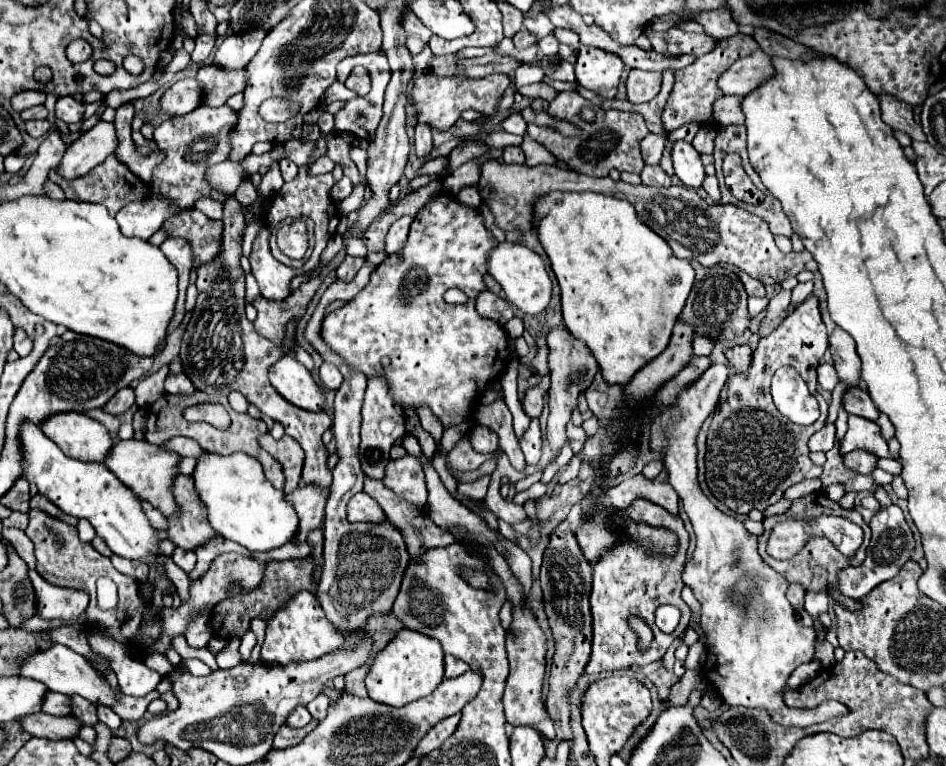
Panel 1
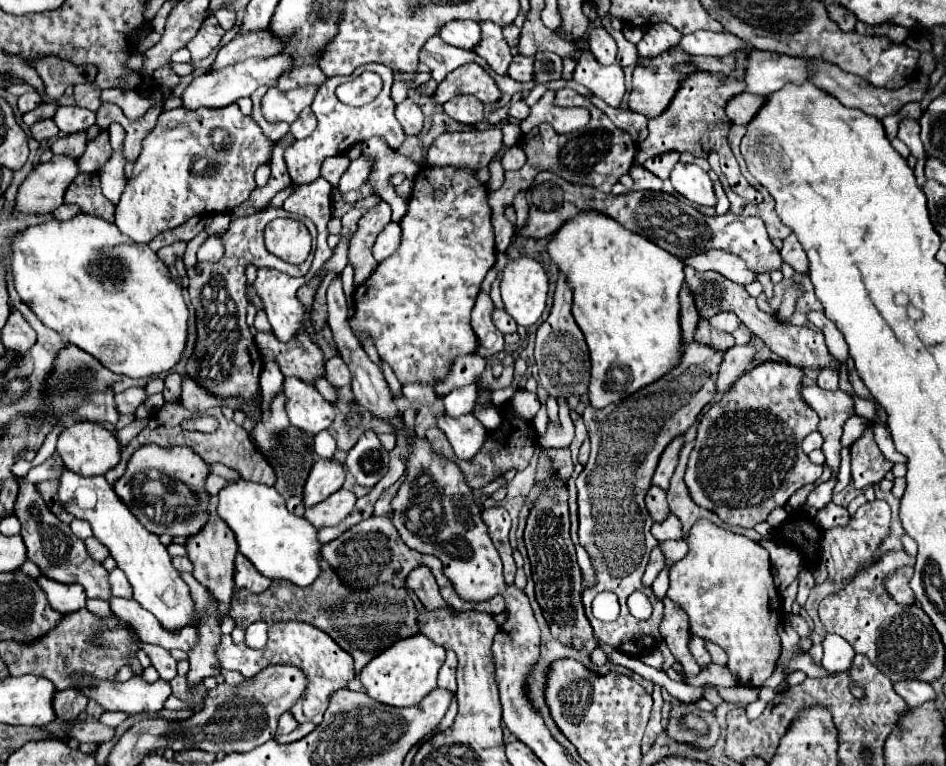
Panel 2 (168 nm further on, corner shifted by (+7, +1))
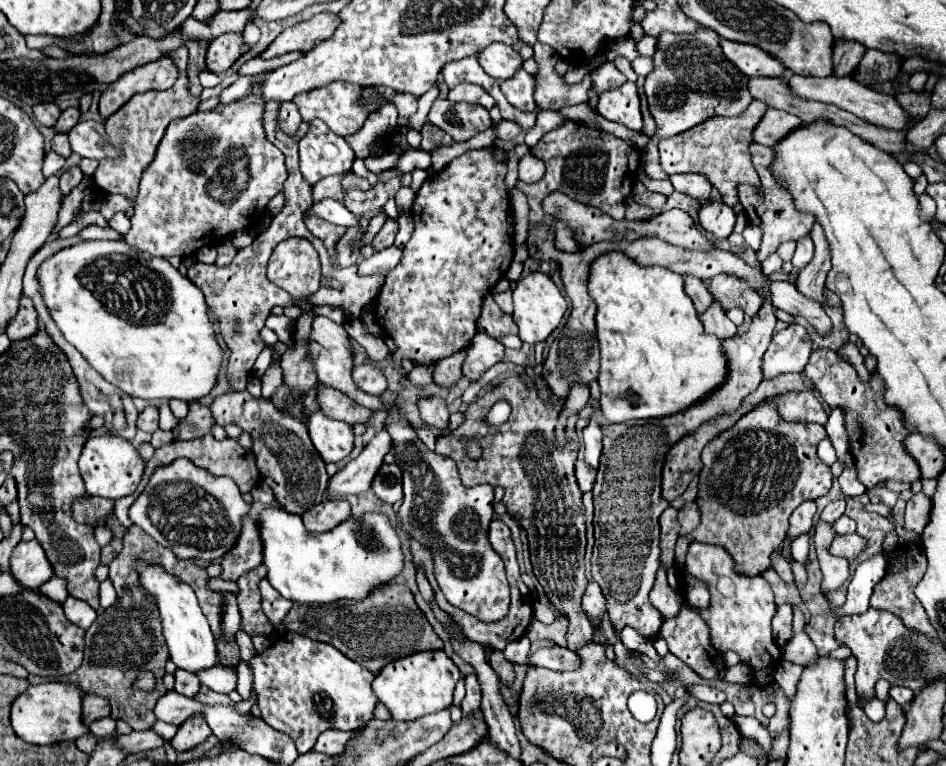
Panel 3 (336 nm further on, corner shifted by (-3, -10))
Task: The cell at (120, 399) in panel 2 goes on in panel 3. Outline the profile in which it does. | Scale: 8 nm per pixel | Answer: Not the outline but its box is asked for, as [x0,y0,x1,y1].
[137,407,159,433]

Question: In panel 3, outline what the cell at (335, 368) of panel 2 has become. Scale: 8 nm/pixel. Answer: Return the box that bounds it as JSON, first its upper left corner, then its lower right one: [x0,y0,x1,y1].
[353,365,387,395]

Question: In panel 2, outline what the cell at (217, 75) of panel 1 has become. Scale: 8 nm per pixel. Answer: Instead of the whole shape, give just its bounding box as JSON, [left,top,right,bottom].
[211,30,281,70]

